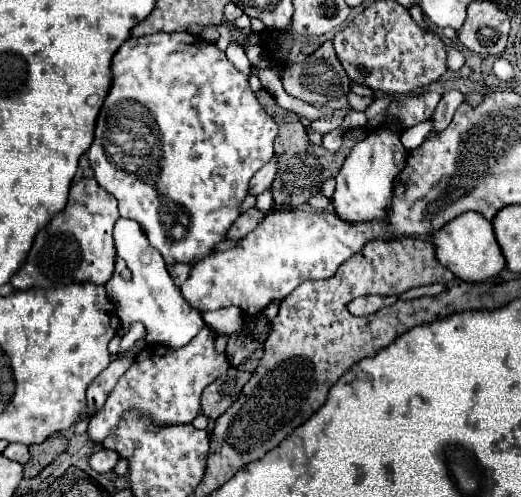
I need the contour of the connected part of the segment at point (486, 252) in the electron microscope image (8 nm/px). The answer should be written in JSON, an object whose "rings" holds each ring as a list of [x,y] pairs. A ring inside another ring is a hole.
{"rings":[[[475,212],[461,214],[459,218],[451,220],[451,224],[445,224],[443,230],[433,234],[433,244],[437,248],[435,256],[457,278],[461,278],[465,282],[485,282],[485,280],[497,276],[505,268],[505,256],[493,234],[495,234],[493,224],[483,220],[483,216],[479,216]]]}

